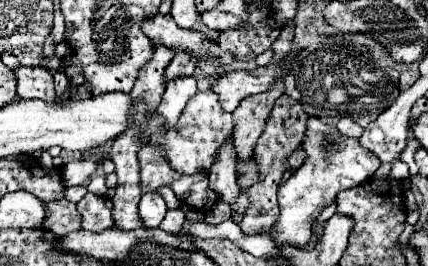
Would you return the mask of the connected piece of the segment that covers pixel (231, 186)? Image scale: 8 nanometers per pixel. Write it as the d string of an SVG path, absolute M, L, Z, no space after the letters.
M234 139L226 141L226 145L218 151L218 157L214 157L214 165L210 167L208 179L210 189L214 189L220 195L220 201L234 205L234 199L238 197L238 181L236 181L236 151L234 151Z

